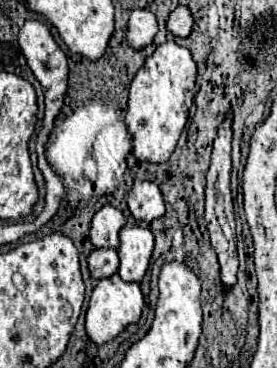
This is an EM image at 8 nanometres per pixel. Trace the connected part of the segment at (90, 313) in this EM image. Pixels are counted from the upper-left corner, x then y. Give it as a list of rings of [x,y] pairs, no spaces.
[[[118,275],[100,279],[92,291],[90,305],[86,311],[86,333],[96,345],[104,345],[118,337],[130,323],[138,323],[144,309],[144,295],[138,283],[126,283]]]

